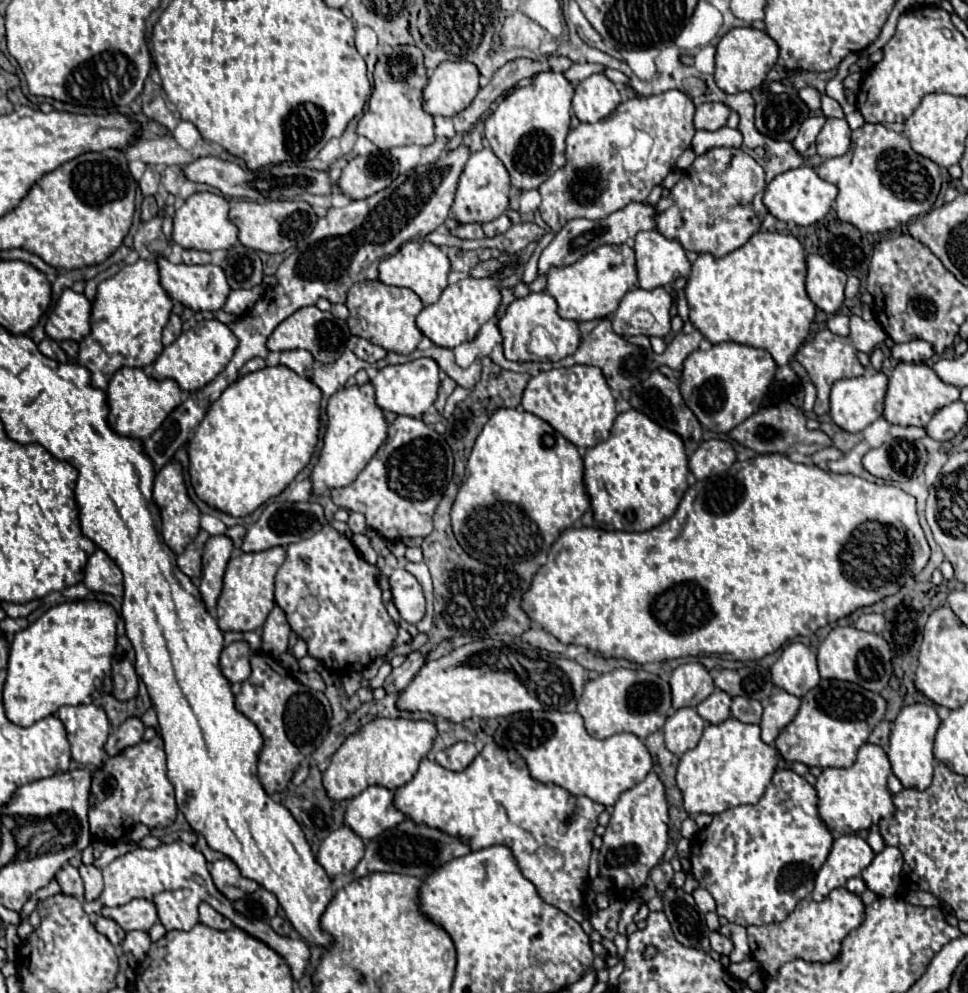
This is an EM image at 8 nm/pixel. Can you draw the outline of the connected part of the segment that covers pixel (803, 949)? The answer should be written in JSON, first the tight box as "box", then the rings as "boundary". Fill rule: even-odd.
{"box":[748,887,864,977],"boundary":[[[840,887],[840,889],[834,889],[824,901],[816,903],[814,899],[806,897],[802,899],[796,909],[788,915],[788,919],[784,919],[782,923],[770,923],[770,925],[760,925],[760,927],[748,927],[748,943],[750,943],[750,955],[752,959],[756,959],[762,967],[762,971],[768,975],[768,977],[776,977],[778,975],[778,969],[788,963],[788,961],[794,961],[794,959],[802,959],[802,961],[808,961],[808,963],[830,963],[830,961],[836,961],[840,957],[840,949],[842,949],[842,939],[852,931],[852,929],[858,929],[864,921],[864,903],[858,895],[850,893],[848,889]]]}

